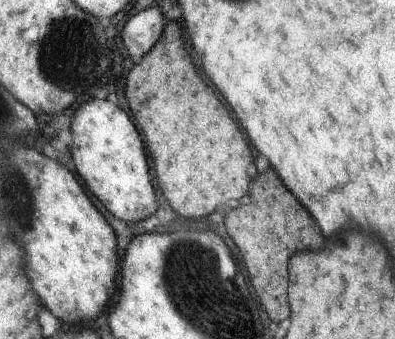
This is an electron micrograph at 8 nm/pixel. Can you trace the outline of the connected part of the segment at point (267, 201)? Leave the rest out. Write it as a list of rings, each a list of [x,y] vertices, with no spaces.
[[[273,168],[255,172],[248,195],[248,204],[227,208],[229,212],[226,210],[223,224],[248,269],[249,280],[254,294],[259,298],[259,304],[263,306],[267,316],[277,322],[289,316],[289,306],[285,298],[289,259],[299,248],[319,250],[323,246],[323,236],[313,216],[285,188]]]

